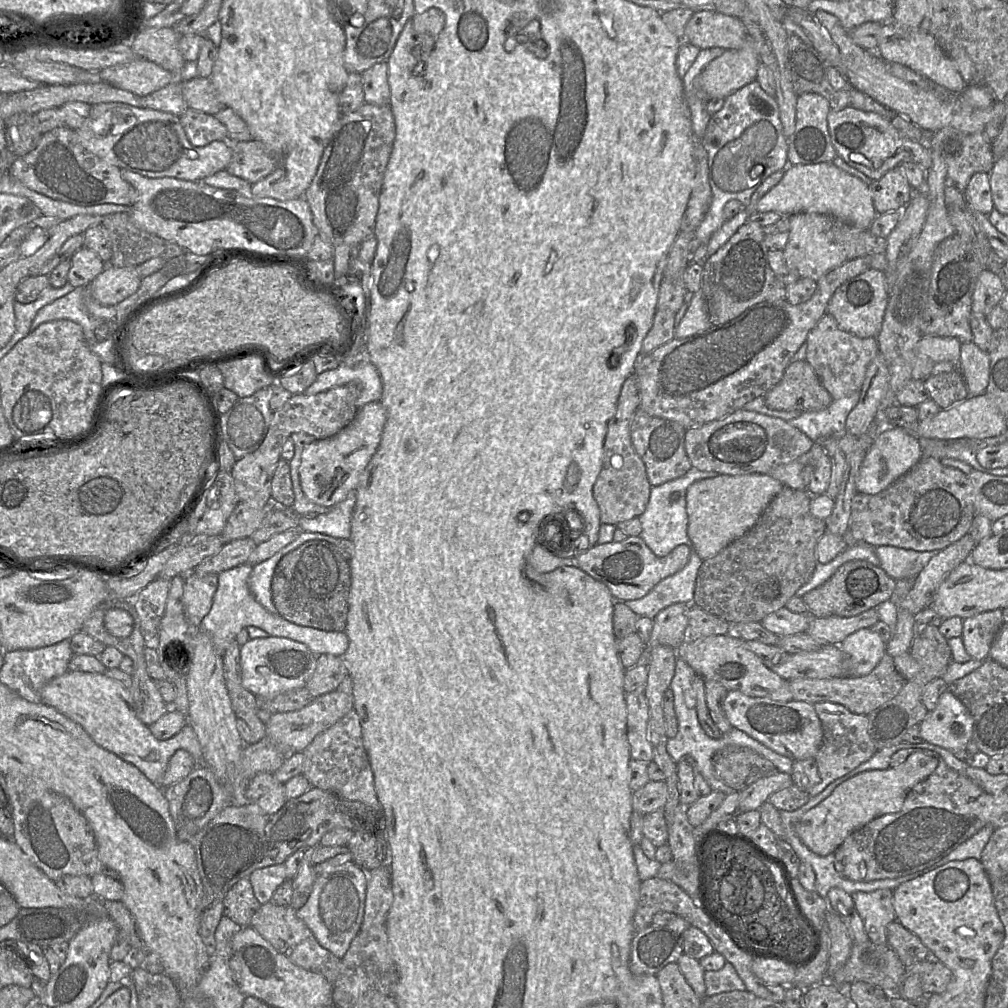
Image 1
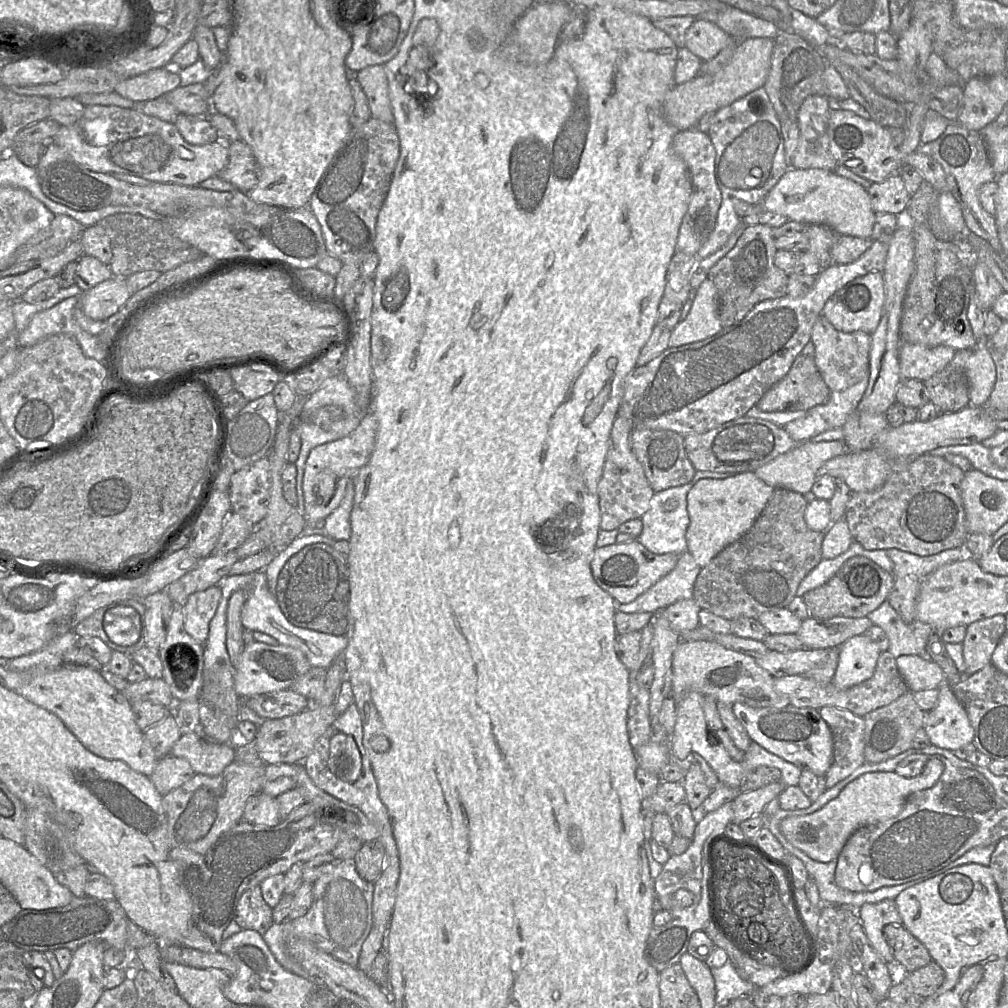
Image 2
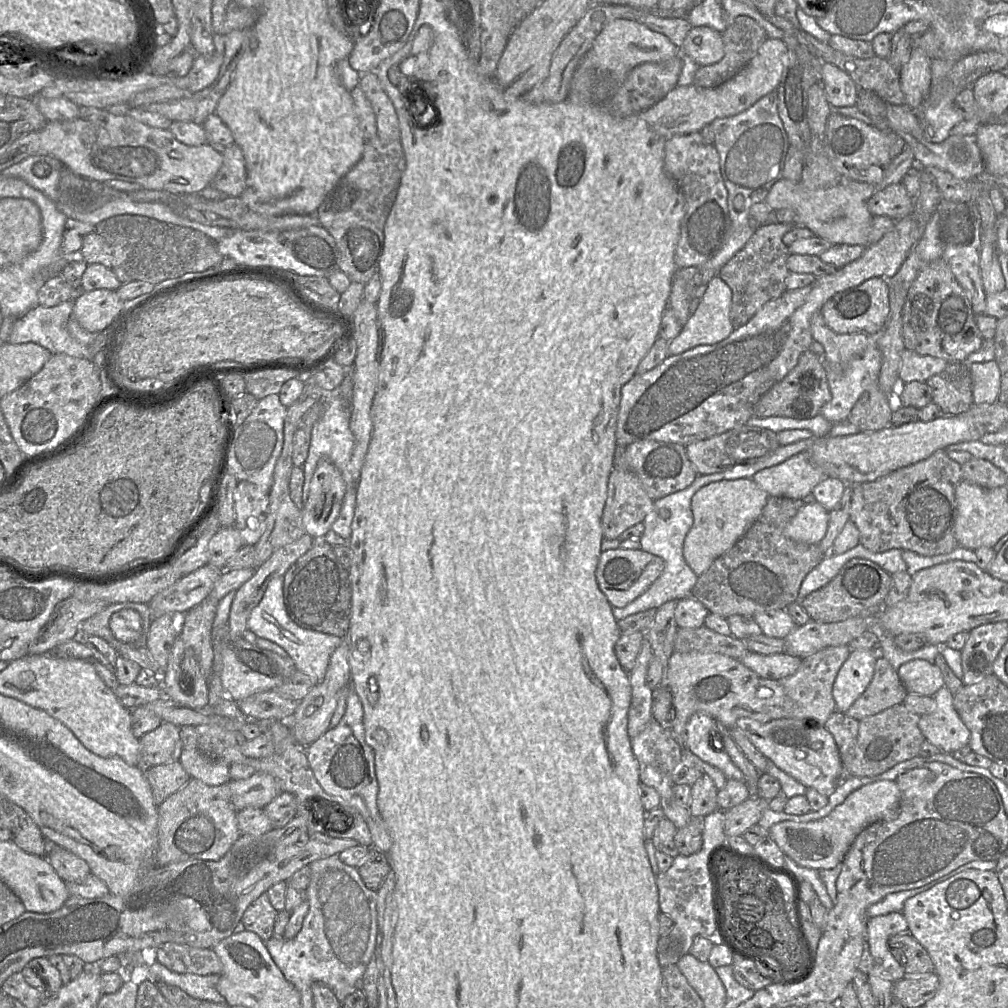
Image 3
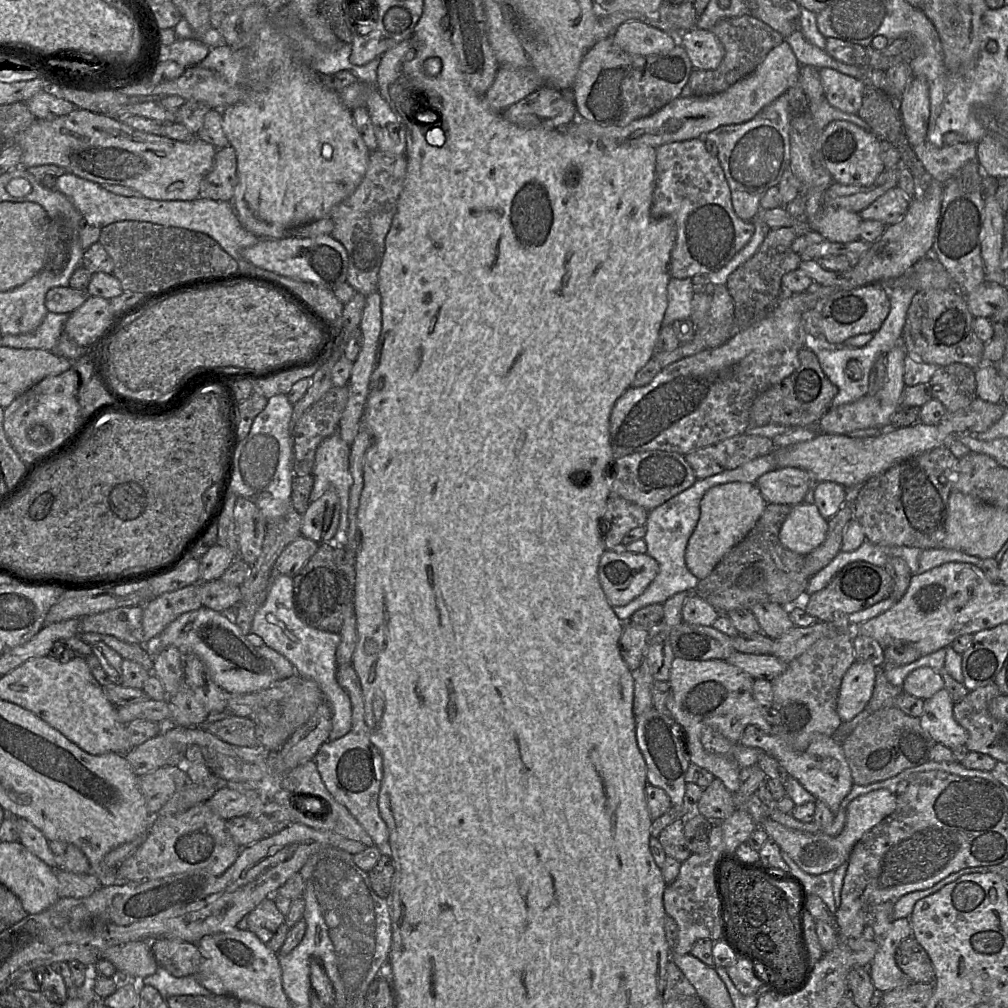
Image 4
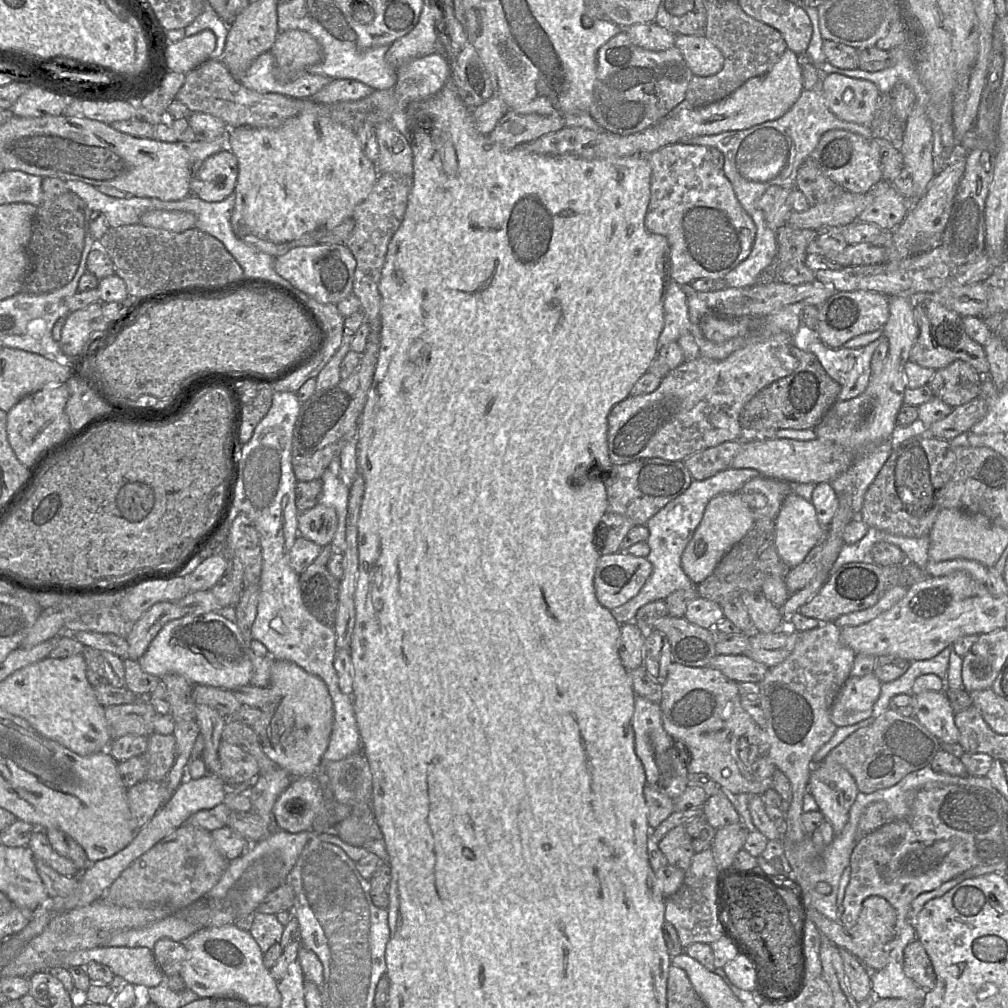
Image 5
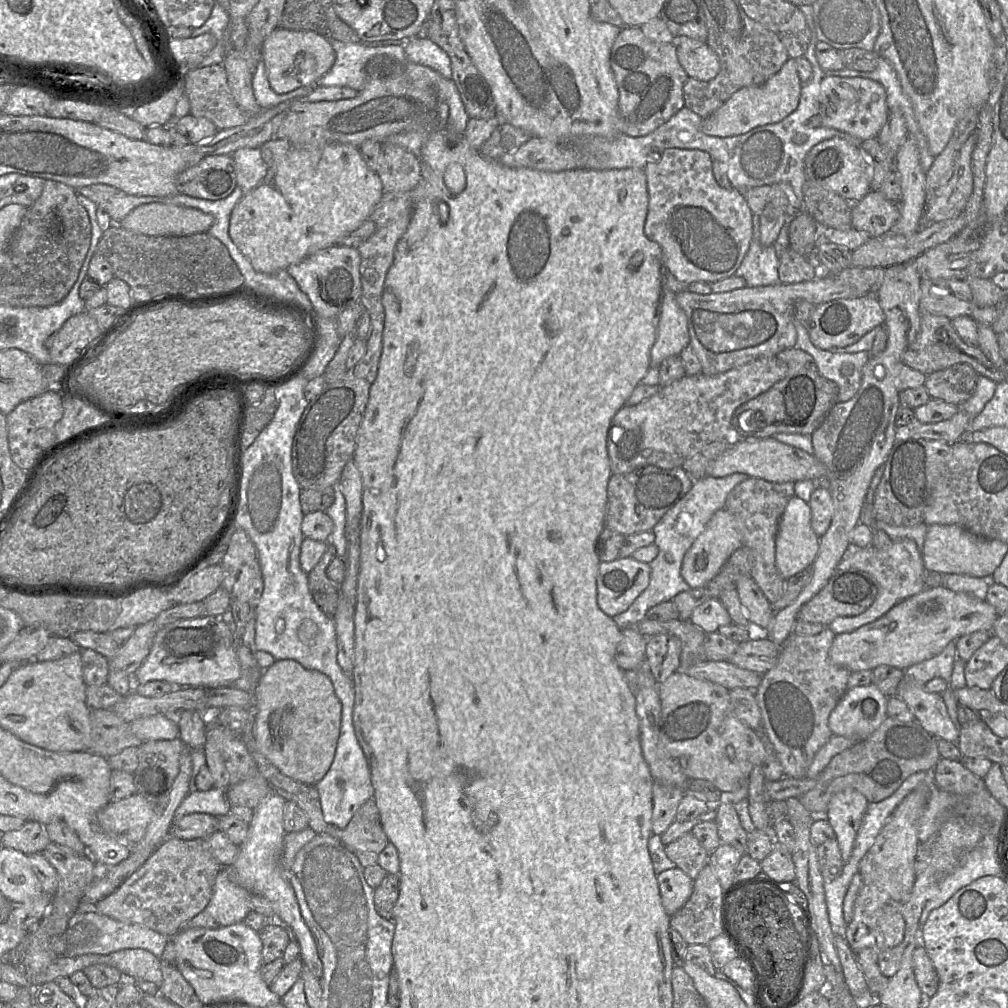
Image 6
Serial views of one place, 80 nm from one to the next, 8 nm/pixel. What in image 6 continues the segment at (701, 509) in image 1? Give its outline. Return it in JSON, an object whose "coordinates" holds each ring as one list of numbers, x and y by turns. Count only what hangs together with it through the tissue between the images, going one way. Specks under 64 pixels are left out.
{"coordinates":[[725,508,718,510,685,553,681,575,692,588,706,587,720,572,732,553,742,546,742,532,736,518]]}

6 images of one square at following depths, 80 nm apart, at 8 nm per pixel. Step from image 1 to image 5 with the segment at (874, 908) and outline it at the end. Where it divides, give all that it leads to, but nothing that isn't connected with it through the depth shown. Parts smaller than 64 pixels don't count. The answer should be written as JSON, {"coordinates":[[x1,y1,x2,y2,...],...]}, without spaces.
{"coordinates":[[906,923,889,943,890,952,886,967,878,971,870,971,872,993,877,998,924,1000,925,991,908,978,903,971,904,949,914,940,916,940,916,933,913,924]]}

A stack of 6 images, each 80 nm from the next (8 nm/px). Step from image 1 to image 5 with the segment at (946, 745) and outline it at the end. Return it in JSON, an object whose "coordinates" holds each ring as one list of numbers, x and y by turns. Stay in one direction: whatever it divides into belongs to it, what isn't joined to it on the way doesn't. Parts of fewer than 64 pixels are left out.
{"coordinates":[[926,691,914,696,917,720,942,743,956,744,960,732,949,698,941,691]]}

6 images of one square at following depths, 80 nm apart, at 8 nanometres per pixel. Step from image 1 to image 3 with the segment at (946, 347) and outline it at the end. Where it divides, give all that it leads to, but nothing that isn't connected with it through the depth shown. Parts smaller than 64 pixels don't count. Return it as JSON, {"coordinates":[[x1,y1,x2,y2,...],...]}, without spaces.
{"coordinates":[[904,349,899,377,903,383,926,382,932,376,943,371,948,364,949,362,942,358,924,356,913,350]]}

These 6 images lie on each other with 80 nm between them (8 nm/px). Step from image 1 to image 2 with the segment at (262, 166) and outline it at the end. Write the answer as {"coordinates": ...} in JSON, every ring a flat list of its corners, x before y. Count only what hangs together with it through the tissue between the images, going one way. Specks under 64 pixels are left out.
{"coordinates":[[241,139,227,144,229,160,219,176,233,184,237,190,248,193,253,189,260,176,259,167,252,149]]}

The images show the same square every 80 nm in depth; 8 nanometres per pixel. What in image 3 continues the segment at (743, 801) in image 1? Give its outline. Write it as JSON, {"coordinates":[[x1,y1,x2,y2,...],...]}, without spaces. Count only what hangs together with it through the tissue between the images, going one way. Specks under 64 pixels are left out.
{"coordinates":[[752,795,744,802,728,809,725,813,724,833,727,837,740,836,757,824,768,800]]}

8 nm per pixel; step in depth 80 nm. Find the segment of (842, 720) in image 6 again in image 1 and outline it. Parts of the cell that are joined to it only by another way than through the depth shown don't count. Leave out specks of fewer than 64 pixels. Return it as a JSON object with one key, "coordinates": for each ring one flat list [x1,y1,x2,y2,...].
{"coordinates":[[871,628,860,629,839,645,847,658,847,675,863,677,872,672,886,652,886,644]]}

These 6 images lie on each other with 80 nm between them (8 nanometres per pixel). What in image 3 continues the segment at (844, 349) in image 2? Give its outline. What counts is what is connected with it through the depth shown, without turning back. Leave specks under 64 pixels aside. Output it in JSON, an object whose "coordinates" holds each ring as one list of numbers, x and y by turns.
{"coordinates":[[821,312,811,318,811,335,813,340,824,348,823,363,847,365,863,353,868,344,866,333,838,334,826,324]]}

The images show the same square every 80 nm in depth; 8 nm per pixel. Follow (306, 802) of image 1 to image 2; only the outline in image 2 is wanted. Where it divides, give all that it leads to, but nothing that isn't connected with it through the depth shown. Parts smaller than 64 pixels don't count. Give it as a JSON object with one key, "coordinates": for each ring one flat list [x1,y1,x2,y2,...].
{"coordinates":[[304,803,294,809,286,820,280,821,273,827,251,824,242,819,225,832,205,853,195,853,185,849,170,850,169,856,180,866,184,885,192,900,192,920,190,928,186,932,168,931,157,937,159,947,182,945,204,952,219,952,220,944,223,942,223,932,234,920,238,901,245,891,259,887,265,879,271,876,285,875,296,863,306,863,318,855,332,853,339,842,351,838,354,837,321,821,315,815,313,808]]}

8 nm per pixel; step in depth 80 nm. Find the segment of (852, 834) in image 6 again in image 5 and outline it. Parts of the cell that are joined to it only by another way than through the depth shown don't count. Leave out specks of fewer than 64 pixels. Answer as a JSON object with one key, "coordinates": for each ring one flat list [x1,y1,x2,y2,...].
{"coordinates":[[823,760,812,766,807,792,815,799,825,819,832,824,835,836,839,835,849,821,850,809,860,792,854,778,840,764]]}

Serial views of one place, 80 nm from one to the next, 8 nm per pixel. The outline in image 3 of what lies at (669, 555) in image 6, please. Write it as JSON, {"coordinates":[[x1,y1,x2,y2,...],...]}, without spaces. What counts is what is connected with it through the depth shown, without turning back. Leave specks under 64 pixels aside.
{"coordinates":[[816,436,800,440,798,442,780,446,768,458,756,462,754,464,738,465,734,468,715,474,700,475,698,474,694,482,684,490,669,494,661,499,654,501,653,510,645,517,644,532,640,538,641,549,662,558,665,562,665,568,659,578,637,599,625,607,614,607,613,613,615,618,620,621,629,615,633,615,648,609,658,609,663,604,671,600,681,600,691,596,693,587,695,586,698,576,687,564,684,554,683,545,685,537,690,531,694,518,691,509,691,501,693,495,703,486,712,482,721,480,735,480,741,478,750,478,763,470,778,465,792,456,807,452,807,450,816,442]]}

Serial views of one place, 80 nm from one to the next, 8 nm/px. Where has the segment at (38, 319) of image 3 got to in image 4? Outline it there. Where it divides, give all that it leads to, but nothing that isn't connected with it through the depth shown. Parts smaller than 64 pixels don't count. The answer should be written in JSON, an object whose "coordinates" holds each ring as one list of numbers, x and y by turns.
{"coordinates":[[48,312,36,330,26,334,2,335,1,344,12,348,36,348,52,352,60,339,69,315]]}

